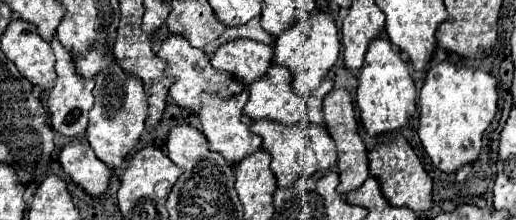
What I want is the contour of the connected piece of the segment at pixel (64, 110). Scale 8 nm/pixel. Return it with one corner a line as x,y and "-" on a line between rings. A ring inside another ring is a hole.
55,35
51,39
51,49
53,49
55,57
57,57
57,63
55,63
57,81
51,87
51,91
47,93
47,109
49,109
49,117
51,117
51,127
55,131
59,131
61,135
65,135
65,137
73,137
73,135
85,133
85,129
87,129
87,113
93,107
93,95
91,95
91,91
93,91
93,79
83,77
83,75
79,75
75,71
73,57
61,45
59,37
55,37

